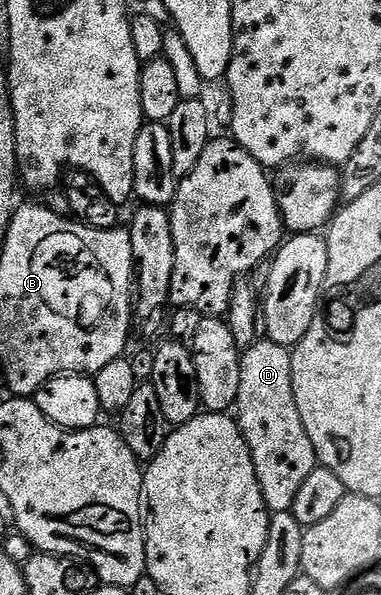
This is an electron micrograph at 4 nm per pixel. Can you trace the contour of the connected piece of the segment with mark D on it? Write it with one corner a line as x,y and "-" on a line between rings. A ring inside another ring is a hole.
257,340
248,350
243,351
241,383
238,386
238,400
234,410
240,431
251,450
255,464
255,474
263,490
263,498
271,513
289,513
302,488
303,481
316,469
318,463
310,438
306,435
305,425
298,413
297,400
293,390
293,362
289,347
279,346
267,340

